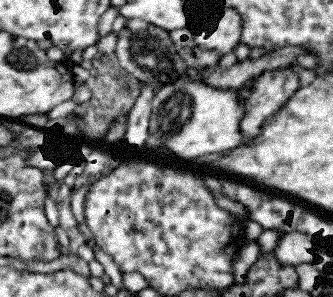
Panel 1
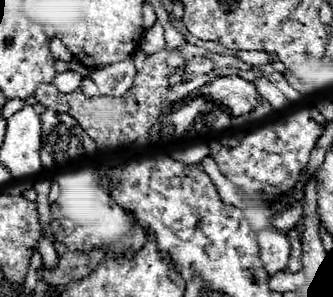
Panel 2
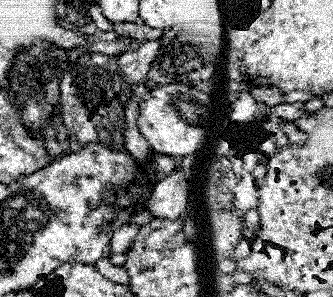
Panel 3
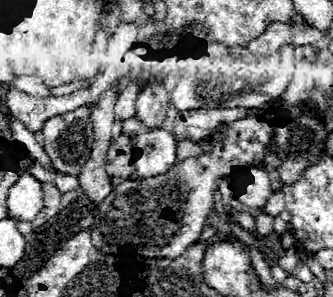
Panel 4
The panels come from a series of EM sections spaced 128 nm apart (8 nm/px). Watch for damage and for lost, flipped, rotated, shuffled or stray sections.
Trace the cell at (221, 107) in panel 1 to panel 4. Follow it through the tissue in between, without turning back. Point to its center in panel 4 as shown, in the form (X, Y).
(154, 152)

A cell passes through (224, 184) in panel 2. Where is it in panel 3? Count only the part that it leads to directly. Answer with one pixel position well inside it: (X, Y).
(123, 237)

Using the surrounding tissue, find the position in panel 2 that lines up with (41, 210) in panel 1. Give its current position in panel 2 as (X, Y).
(271, 47)

